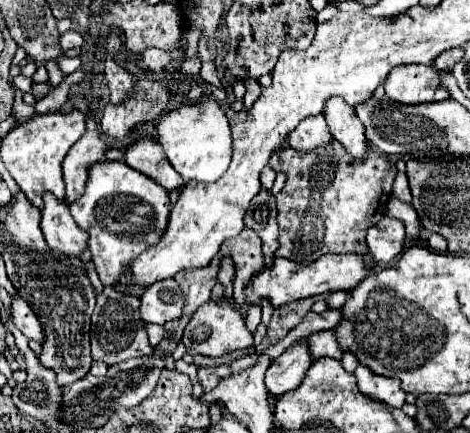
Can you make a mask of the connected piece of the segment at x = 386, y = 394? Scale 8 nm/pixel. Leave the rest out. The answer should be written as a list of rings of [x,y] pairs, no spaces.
[[[359,364],[355,370],[355,378],[359,390],[371,398],[383,400],[393,408],[401,408],[405,404],[405,392],[401,390],[401,382],[397,378],[385,378],[371,372],[367,366]]]

